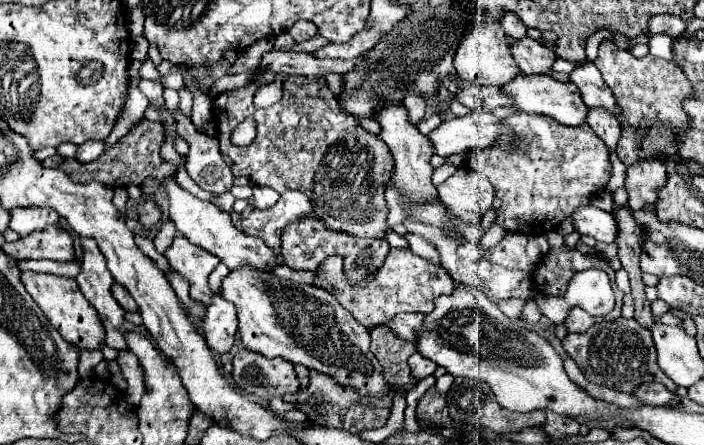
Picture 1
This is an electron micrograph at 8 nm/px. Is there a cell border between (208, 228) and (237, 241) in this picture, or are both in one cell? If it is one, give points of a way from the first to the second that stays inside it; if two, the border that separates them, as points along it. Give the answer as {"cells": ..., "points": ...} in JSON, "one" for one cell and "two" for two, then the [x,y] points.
{"cells":"one","points":[[222,230]]}

